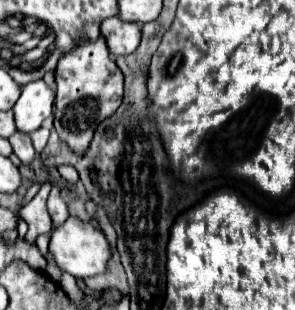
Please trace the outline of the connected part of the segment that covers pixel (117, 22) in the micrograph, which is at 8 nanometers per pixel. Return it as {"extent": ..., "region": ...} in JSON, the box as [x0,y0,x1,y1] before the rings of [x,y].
{"extent":[100,16,140,56],"region":[[[120,16],[104,20],[100,30],[108,40],[108,50],[112,56],[132,54],[140,44],[140,26],[134,22],[124,22]]]}

